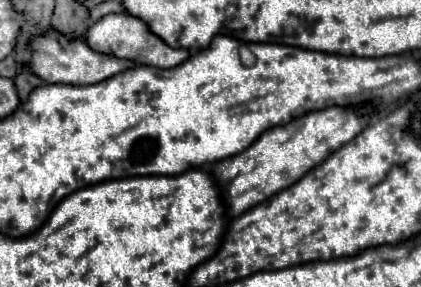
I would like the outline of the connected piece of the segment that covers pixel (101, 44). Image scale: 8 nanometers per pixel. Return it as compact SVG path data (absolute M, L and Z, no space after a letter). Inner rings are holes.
M126 12L104 16L102 20L98 20L96 24L92 24L88 28L84 38L86 38L88 46L96 52L112 54L116 58L126 58L136 64L146 64L146 66L154 66L154 68L174 68L176 64L182 64L190 56L190 52L184 48L170 48L168 44L164 44L164 40L150 34L148 26L140 18L128 16Z

